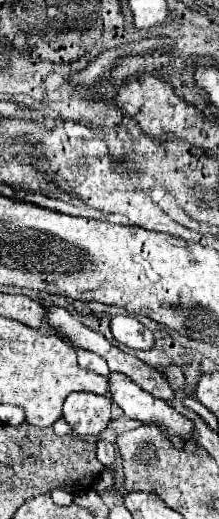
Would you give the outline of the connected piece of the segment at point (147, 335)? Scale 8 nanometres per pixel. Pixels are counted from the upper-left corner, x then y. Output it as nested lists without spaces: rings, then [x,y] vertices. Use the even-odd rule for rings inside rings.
[[[130,315],[112,317],[110,329],[112,329],[114,339],[128,345],[130,349],[144,349],[146,351],[146,349],[154,347],[154,335],[136,317],[130,317]]]

